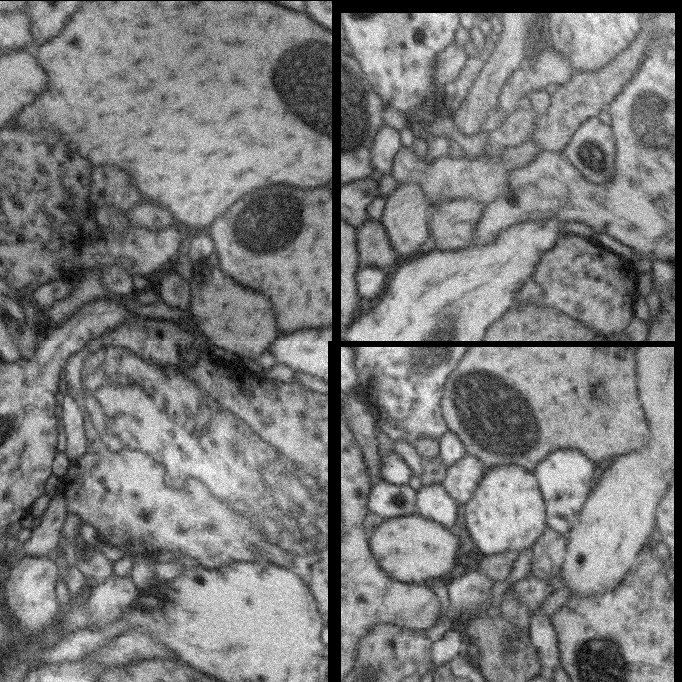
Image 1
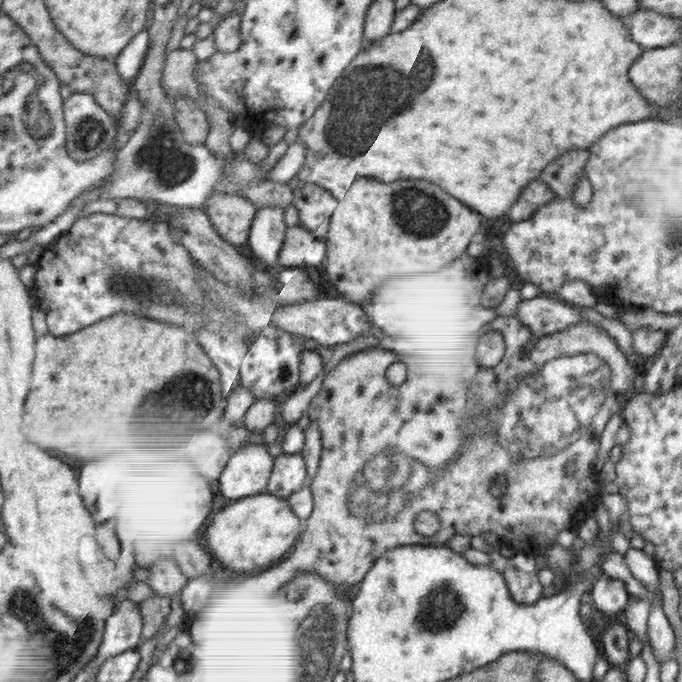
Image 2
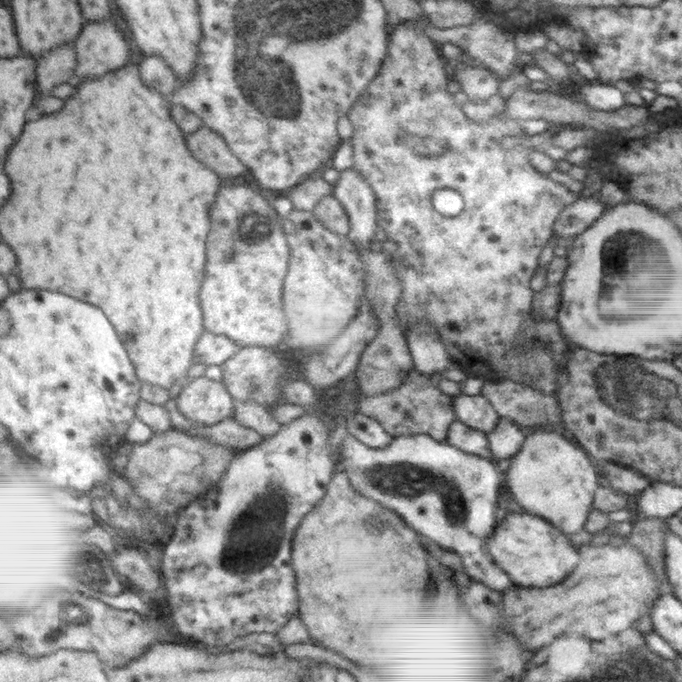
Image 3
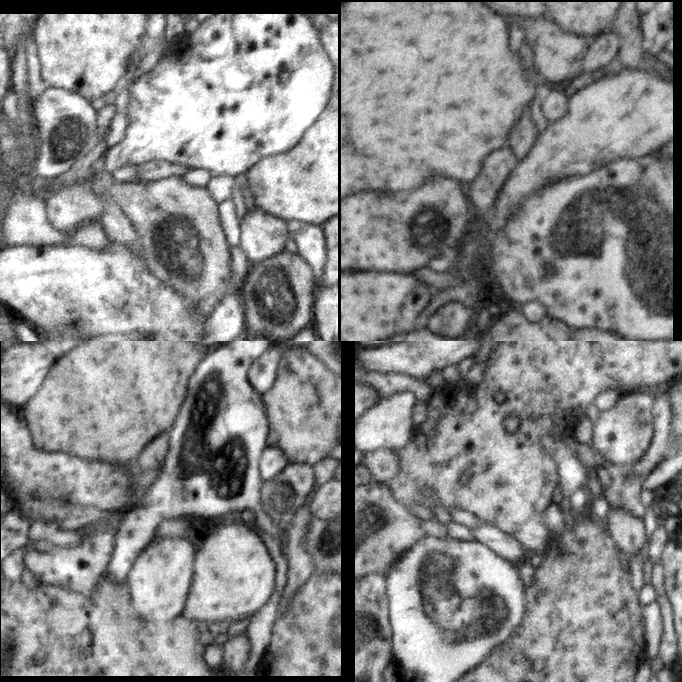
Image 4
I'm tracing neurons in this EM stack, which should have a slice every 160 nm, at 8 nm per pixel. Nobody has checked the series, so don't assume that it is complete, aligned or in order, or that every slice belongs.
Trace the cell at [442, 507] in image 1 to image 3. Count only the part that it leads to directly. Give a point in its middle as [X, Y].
[470, 439]

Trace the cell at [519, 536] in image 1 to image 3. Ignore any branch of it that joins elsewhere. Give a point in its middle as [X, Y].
[535, 552]

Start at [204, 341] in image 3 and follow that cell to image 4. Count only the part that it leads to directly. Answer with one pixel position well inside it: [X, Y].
[312, 243]

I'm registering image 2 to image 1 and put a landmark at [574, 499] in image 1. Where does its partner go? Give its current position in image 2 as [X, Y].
[86, 495]

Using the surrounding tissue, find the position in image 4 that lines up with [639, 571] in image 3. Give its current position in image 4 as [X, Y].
[166, 668]

